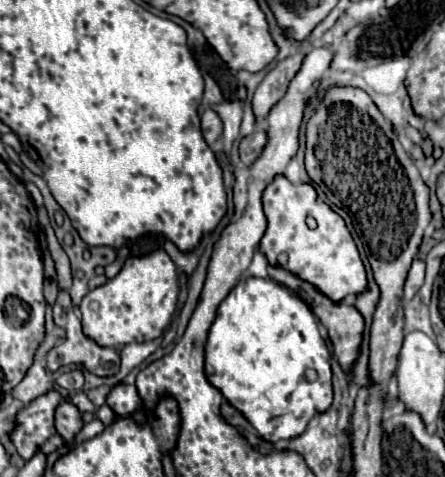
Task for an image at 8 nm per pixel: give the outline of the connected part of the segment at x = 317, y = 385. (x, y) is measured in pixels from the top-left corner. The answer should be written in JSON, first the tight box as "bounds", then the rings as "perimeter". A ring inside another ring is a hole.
{"bounds":[206,277,332,441],"perimeter":[[[248,277],[246,283],[236,285],[228,293],[216,311],[206,341],[206,377],[266,441],[280,441],[300,435],[314,415],[324,413],[332,405],[330,358],[331,353],[318,331],[318,321],[300,295],[274,279]],[[306,369],[316,369],[318,379],[306,381]]]}

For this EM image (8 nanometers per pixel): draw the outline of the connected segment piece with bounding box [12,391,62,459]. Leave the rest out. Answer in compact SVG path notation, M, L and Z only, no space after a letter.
M50 391L34 399L18 415L18 427L12 431L12 441L24 459L30 459L48 437L56 433L54 429L54 409L62 401L58 391Z

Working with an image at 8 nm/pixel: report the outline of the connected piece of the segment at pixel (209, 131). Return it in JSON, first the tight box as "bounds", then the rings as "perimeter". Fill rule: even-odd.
{"bounds":[202,109,222,143],"perimeter":[[[206,109],[202,113],[202,133],[208,143],[214,143],[218,139],[218,135],[222,133],[222,121],[212,109]]]}

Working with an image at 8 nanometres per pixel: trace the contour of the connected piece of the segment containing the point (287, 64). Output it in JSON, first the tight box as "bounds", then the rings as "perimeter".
{"bounds":[252,53,304,123],"perimeter":[[[296,53],[286,57],[284,61],[280,61],[260,83],[260,87],[256,89],[254,97],[252,97],[252,109],[254,109],[254,117],[260,123],[262,119],[266,119],[268,111],[284,97],[288,83],[292,81],[292,77],[298,73],[300,65],[302,65],[304,53]]]}

